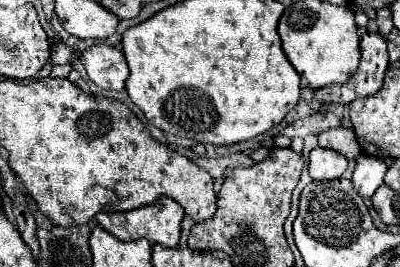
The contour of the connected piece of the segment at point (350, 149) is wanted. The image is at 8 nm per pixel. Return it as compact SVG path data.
M339 127L339 129L329 129L323 131L319 135L319 147L329 147L329 149L337 149L341 155L345 155L347 159L357 159L361 155L361 149L357 145L355 133Z

